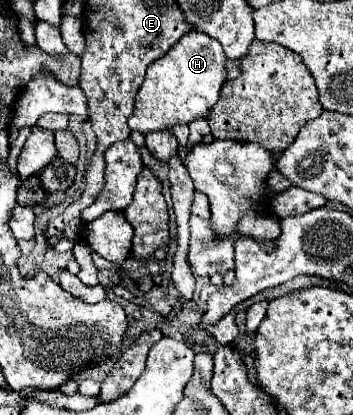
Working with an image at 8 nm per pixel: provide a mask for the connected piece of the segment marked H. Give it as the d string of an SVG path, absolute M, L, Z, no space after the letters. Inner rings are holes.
M192 30L176 42L162 58L148 66L146 78L136 94L136 110L128 118L130 130L154 132L176 124L190 124L194 118L204 118L220 98L224 86L224 50L218 40Z

